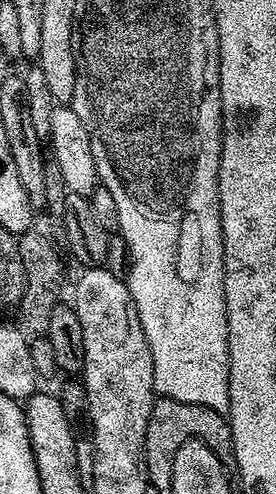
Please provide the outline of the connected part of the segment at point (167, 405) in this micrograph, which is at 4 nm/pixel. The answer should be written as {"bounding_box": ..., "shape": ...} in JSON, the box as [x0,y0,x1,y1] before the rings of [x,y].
{"bounding_box":[144,397,235,474],"shape":[[[169,397],[153,400],[144,440],[144,462],[149,474],[170,474],[174,467],[175,453],[190,440],[198,440],[202,444],[208,445],[210,451],[216,453],[225,469],[235,470],[234,439],[232,438],[232,428],[228,426],[228,418],[225,414],[215,413],[213,409],[194,403],[178,403]]]}

